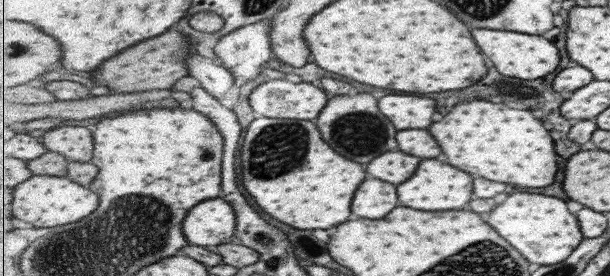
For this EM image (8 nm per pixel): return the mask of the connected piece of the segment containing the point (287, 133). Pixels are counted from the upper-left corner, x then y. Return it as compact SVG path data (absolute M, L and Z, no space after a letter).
M260 116L251 122L241 147L243 185L269 215L297 229L331 229L349 221L351 203L359 185L367 179L367 167L337 153L319 131L315 121Z

